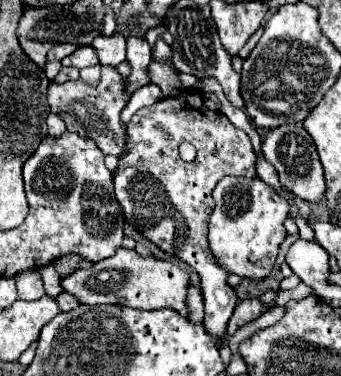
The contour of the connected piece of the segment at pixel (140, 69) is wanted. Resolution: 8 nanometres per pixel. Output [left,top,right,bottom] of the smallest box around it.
[126,37,150,91]

